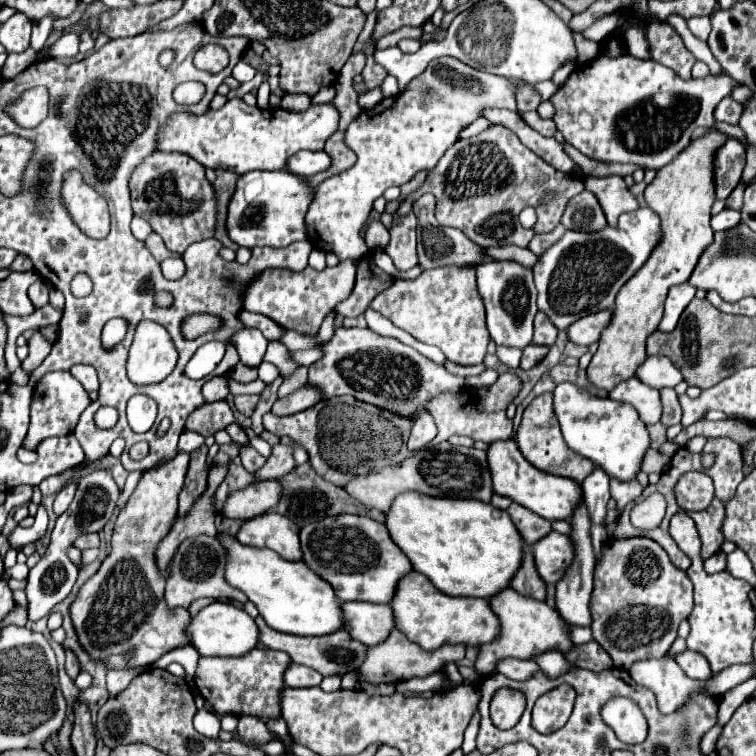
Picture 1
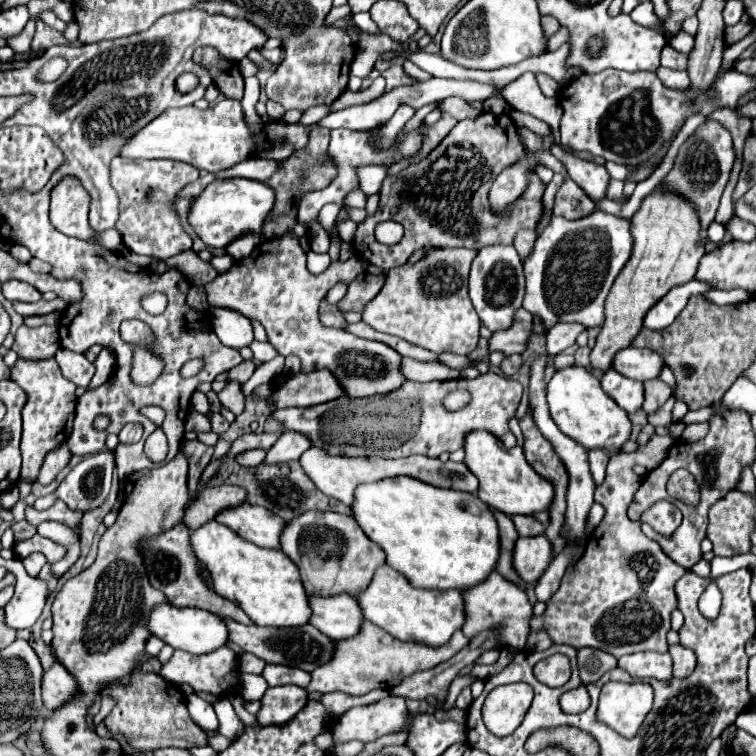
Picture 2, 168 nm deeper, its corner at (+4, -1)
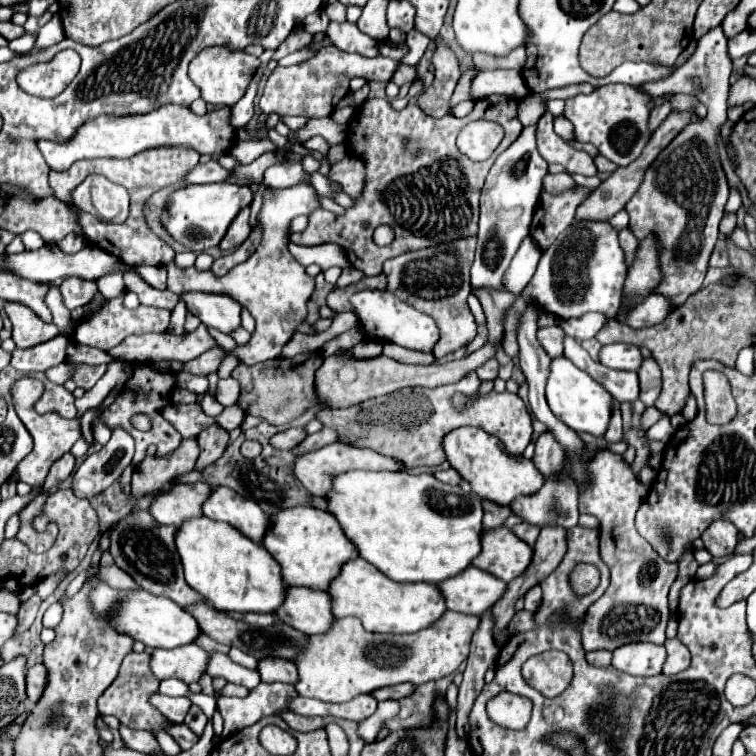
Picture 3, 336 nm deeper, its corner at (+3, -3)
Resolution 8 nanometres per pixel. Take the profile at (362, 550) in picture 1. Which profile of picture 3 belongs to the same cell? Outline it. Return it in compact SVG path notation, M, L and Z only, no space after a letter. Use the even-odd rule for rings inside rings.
M293 507L271 517L271 527L265 533L263 547L281 563L285 583L291 587L311 587L327 591L331 581L341 573L341 567L359 557L357 547L347 539L337 519L329 511L315 507Z

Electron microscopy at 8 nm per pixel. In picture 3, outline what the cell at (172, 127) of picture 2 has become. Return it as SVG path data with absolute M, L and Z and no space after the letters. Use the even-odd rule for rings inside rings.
M165 105L147 115L135 117L99 117L87 121L73 141L69 143L51 143L39 141L39 151L43 153L47 165L55 171L63 171L71 167L77 159L129 159L137 153L157 149L157 147L187 147L197 151L199 155L209 155L213 161L227 155L235 145L235 129L231 125L231 109L215 109L205 115L195 115L189 107L183 105Z

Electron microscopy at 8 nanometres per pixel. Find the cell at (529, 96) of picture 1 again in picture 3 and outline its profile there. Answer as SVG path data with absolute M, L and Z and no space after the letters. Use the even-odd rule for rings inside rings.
M559 115L553 119L553 125L555 125L555 133L561 137L561 139L573 139L573 125L569 123L569 119L565 115Z

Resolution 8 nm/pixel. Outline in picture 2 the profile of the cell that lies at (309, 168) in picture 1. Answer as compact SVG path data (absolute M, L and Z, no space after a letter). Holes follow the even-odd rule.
M248 159L240 165L234 165L232 169L222 169L220 173L214 173L216 179L254 179L254 181L268 181L268 177L278 169L278 161L266 161L266 159Z

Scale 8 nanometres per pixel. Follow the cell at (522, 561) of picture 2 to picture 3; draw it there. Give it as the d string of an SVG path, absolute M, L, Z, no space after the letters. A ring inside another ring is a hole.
M501 527L497 531L483 531L481 555L473 559L473 565L511 583L523 575L533 559L533 547L517 539L511 529Z

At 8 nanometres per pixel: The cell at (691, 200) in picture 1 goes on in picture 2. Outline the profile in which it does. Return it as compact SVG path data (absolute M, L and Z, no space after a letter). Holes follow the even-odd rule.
M652 191L632 219L632 257L628 265L616 277L606 297L606 321L592 349L592 367L606 371L612 367L614 355L628 347L636 333L642 329L642 319L660 301L668 289L684 285L694 279L700 259L704 257L704 245L700 243L700 221L688 201L674 193Z

